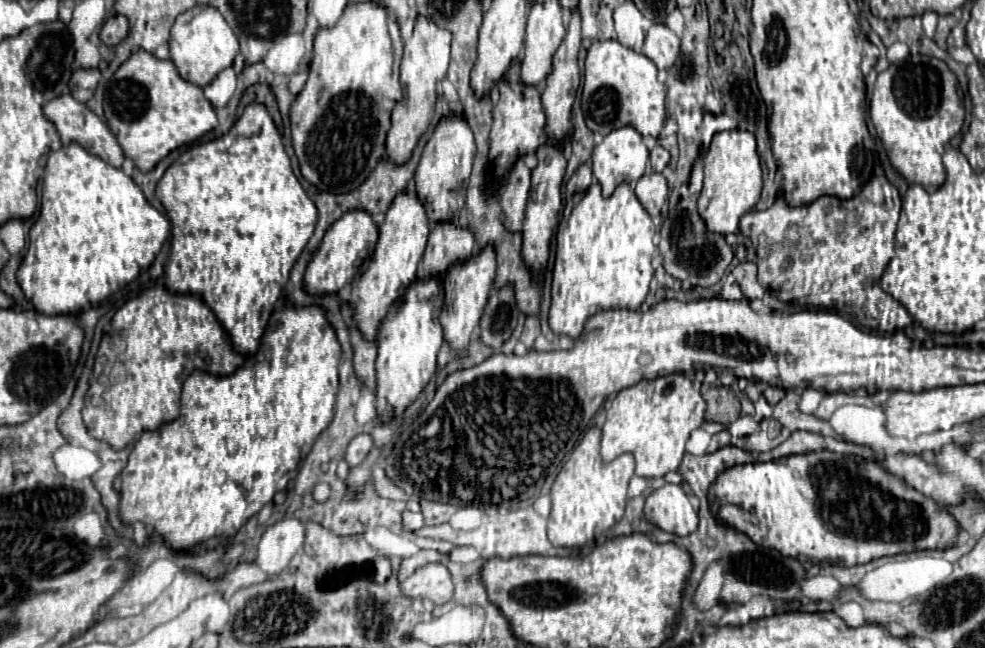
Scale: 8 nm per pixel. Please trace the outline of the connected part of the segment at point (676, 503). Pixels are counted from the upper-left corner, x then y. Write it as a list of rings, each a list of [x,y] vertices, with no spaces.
[[[664,484],[654,490],[646,498],[644,516],[650,524],[676,536],[688,536],[698,528],[698,514],[680,484]]]

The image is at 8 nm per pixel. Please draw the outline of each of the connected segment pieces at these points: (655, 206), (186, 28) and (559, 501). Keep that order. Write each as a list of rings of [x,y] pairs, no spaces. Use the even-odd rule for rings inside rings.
[[[646,172],[634,186],[634,192],[650,216],[660,214],[662,206],[668,200],[668,184],[666,178],[658,172]]]
[[[198,4],[176,18],[168,44],[170,44],[170,60],[176,64],[182,78],[202,88],[210,84],[224,68],[232,66],[238,54],[236,34],[222,18],[222,14],[214,6],[206,6],[206,4]]]
[[[592,426],[582,442],[574,448],[570,460],[562,466],[552,484],[548,538],[550,542],[554,542],[554,546],[588,546],[596,540],[596,536],[614,526],[624,514],[626,488],[630,478],[634,476],[634,456],[626,452],[612,462],[604,462],[600,456],[600,436],[602,430],[598,426]]]

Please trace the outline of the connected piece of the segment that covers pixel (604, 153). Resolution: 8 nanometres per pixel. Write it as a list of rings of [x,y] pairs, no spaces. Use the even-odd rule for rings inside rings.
[[[622,126],[618,130],[612,130],[610,134],[604,136],[604,140],[594,148],[592,152],[592,170],[594,176],[598,178],[598,182],[602,184],[602,196],[608,198],[614,188],[622,182],[636,182],[648,166],[648,148],[640,136],[640,132],[632,126]]]

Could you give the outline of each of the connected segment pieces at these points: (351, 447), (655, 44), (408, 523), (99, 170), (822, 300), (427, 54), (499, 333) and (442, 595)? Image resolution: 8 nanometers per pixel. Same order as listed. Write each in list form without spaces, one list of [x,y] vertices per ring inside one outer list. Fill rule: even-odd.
[[[358,434],[358,436],[348,444],[346,462],[350,464],[350,468],[354,468],[354,466],[358,466],[360,462],[366,460],[372,444],[374,444],[374,440],[372,440],[370,434]]]
[[[656,22],[646,32],[642,54],[648,56],[658,70],[666,70],[674,64],[680,52],[680,38],[662,22]]]
[[[404,512],[404,528],[406,530],[412,530],[412,532],[416,532],[416,530],[420,530],[422,526],[424,526],[424,518],[422,518],[422,514],[414,514],[414,512]]]
[[[74,142],[48,154],[40,216],[30,228],[30,246],[16,272],[18,284],[40,314],[78,314],[88,302],[96,304],[104,300],[132,282],[142,268],[148,268],[168,234],[168,218],[144,198],[132,178]]]
[[[872,176],[860,194],[842,200],[836,196],[820,196],[804,206],[788,206],[784,196],[764,212],[748,212],[740,218],[740,232],[754,244],[758,256],[758,282],[778,300],[792,304],[812,304],[840,314],[854,316],[862,326],[878,332],[894,332],[912,322],[908,310],[880,288],[880,276],[894,256],[894,232],[900,216],[902,198],[898,188],[886,176]]]
[[[418,16],[414,24],[414,34],[404,46],[404,56],[400,64],[400,84],[402,84],[402,100],[392,110],[392,128],[388,132],[388,158],[394,162],[406,162],[426,132],[436,104],[436,84],[446,76],[448,60],[450,60],[450,40],[452,34],[440,26],[432,18]]]
[[[506,284],[490,292],[484,314],[480,318],[480,338],[492,348],[500,348],[512,334],[518,322],[518,306],[514,286]]]
[[[428,564],[416,570],[400,584],[400,588],[406,598],[424,598],[432,604],[444,604],[452,598],[450,572],[442,564]]]

